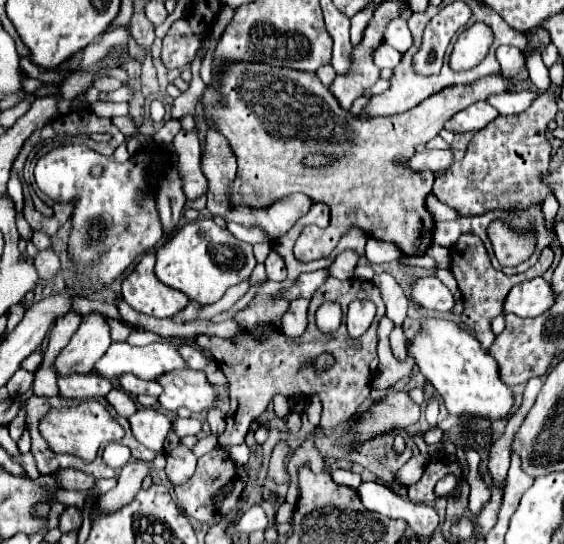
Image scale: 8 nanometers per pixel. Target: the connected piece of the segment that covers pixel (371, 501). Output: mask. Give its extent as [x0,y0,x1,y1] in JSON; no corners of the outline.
[356,481,412,527]

